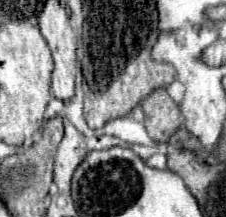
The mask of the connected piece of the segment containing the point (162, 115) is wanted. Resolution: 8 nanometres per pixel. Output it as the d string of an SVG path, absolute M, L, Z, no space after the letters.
M164 88L154 90L146 100L142 100L142 112L146 130L154 142L166 142L182 124L178 104Z

